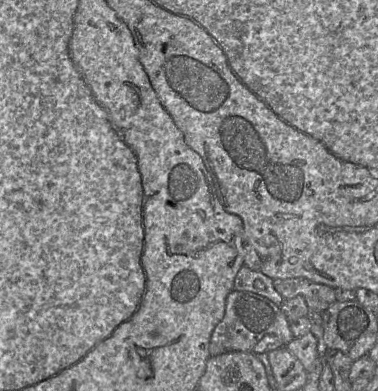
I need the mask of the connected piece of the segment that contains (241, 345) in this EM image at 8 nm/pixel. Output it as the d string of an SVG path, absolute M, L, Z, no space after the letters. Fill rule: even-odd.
M232 290L226 298L224 317L211 335L210 356L228 352L252 352L256 343L267 334L276 335L284 346L294 339L288 319L279 306L259 294Z

